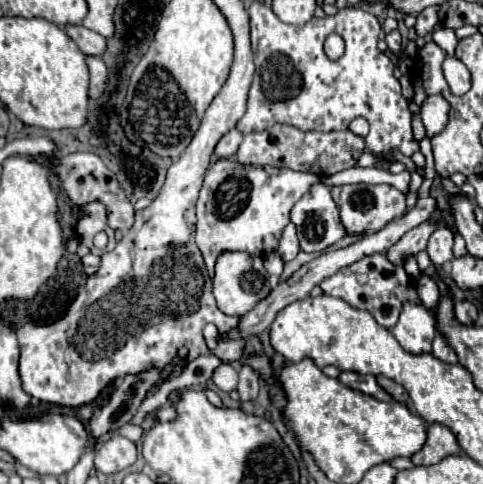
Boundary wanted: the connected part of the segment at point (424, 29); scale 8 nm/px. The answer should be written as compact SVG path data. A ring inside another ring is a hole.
M432 5L432 7L426 7L426 9L418 15L418 21L416 21L416 33L418 33L420 37L424 37L424 35L428 35L428 33L432 33L432 31L436 29L436 25L440 23L438 11L440 11L440 7Z

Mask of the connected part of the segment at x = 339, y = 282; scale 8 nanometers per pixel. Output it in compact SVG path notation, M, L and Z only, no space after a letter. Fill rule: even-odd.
M382 253L364 257L364 259L344 267L344 269L340 269L336 275L324 279L320 283L320 287L326 295L340 297L346 303L350 303L354 309L366 309L386 329L396 325L396 319L400 315L400 307L404 301L420 303L420 299L416 295L416 287L414 287L412 279L408 279L406 271L402 267L388 263L388 259L384 259Z

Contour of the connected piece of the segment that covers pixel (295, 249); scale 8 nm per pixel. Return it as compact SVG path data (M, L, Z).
M292 223L284 229L282 233L282 239L280 239L280 247L278 247L278 253L282 257L284 263L292 261L298 253L300 253L300 245L298 245L298 237L296 237L296 229L292 227Z

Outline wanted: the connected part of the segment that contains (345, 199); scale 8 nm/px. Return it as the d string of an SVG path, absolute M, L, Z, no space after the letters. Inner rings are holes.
M342 185L332 187L332 199L340 207L340 219L348 233L362 235L362 233L376 233L386 223L390 223L396 217L402 217L406 211L406 197L402 191L398 191L392 185Z

